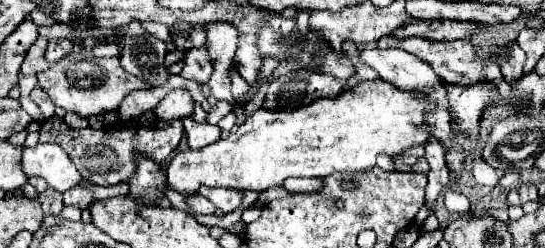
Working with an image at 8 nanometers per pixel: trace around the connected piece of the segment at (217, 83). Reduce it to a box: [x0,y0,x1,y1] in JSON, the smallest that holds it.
[202,21,240,101]

